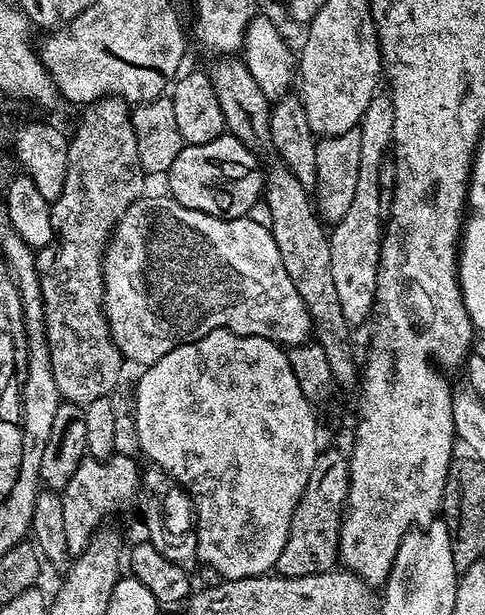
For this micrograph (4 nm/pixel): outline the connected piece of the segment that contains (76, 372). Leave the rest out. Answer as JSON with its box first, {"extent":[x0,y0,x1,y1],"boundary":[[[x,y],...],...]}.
{"extent":[37,96,147,406],"boundary":[[[103,96],[100,100],[84,105],[82,112],[85,113],[77,129],[73,136],[71,132],[68,137],[67,182],[63,182],[63,194],[59,194],[59,198],[51,204],[53,243],[37,256],[37,266],[41,273],[47,346],[51,350],[55,386],[59,386],[62,401],[84,406],[95,402],[95,398],[109,396],[121,376],[122,354],[109,335],[99,311],[99,261],[103,256],[103,245],[119,218],[146,191],[147,177],[139,166],[139,146],[135,146],[130,105],[119,96]]]}

